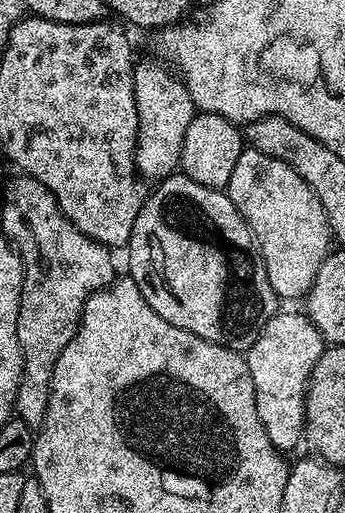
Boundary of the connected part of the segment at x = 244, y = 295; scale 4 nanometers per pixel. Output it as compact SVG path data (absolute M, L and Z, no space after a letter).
M174 173L154 187L157 188L148 192L143 209L139 209L139 217L135 217L127 244L128 278L139 285L139 293L147 297L147 305L151 305L163 321L171 321L171 325L179 329L187 329L232 351L248 352L263 325L279 311L277 294L271 289L271 281L267 281L265 262L251 229L224 190L199 185L199 181L191 181L184 173Z

